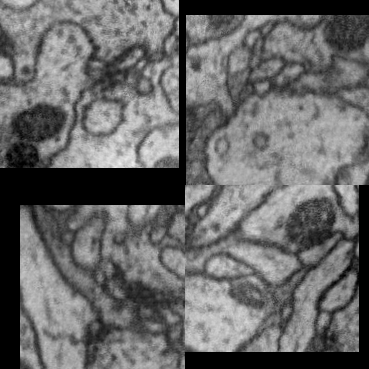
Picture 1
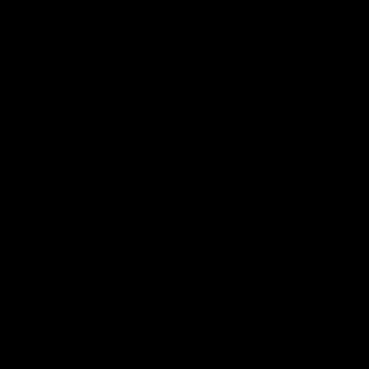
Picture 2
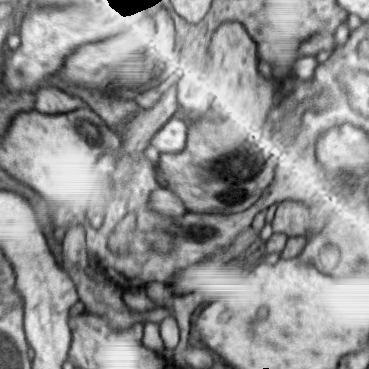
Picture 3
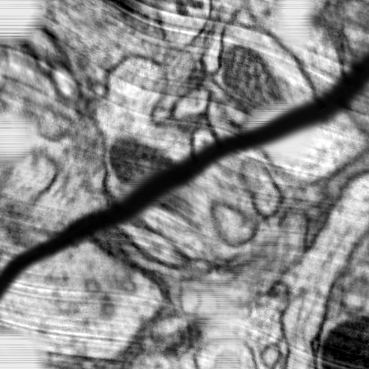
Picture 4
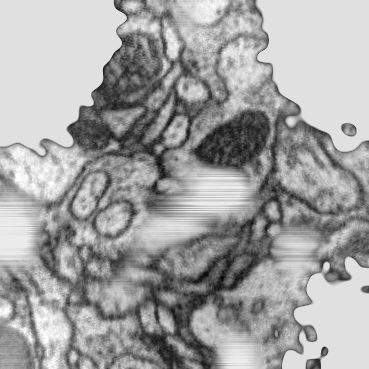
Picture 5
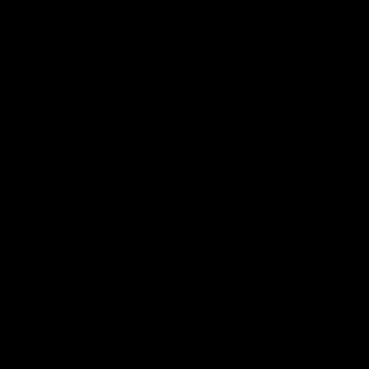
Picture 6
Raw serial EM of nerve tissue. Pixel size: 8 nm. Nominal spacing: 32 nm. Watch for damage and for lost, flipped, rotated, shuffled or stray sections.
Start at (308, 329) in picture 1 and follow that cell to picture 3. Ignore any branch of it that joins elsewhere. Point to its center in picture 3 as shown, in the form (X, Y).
(143, 130)

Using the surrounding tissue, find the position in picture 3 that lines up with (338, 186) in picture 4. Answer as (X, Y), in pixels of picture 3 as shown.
(37, 208)

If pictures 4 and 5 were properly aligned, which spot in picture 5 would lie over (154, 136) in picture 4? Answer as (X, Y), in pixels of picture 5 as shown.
(222, 114)

